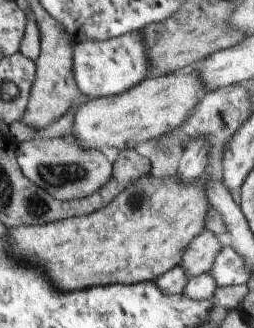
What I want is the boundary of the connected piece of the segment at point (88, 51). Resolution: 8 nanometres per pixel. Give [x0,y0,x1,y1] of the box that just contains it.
[72,30,148,99]

